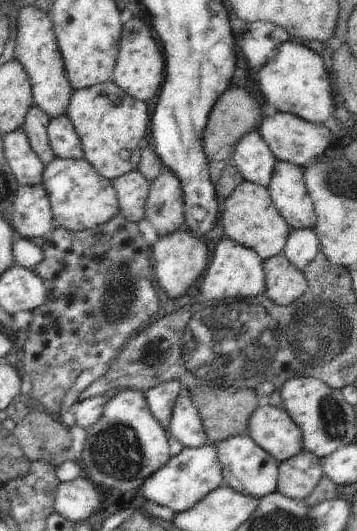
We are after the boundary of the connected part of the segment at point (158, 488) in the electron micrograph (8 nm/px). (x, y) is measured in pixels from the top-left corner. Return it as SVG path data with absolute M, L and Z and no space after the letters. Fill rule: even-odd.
M205 444L198 448L184 447L177 455L145 480L140 487L146 500L154 501L159 506L165 506L179 513L188 510L208 493L214 492L223 484L222 467L218 460L218 451L213 444Z

